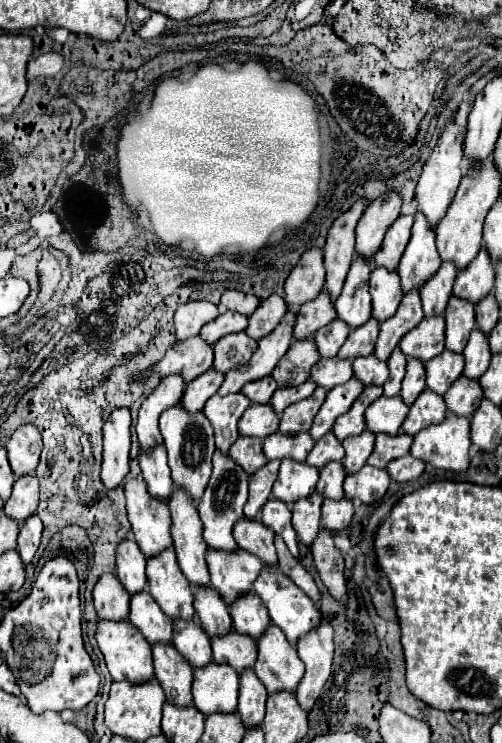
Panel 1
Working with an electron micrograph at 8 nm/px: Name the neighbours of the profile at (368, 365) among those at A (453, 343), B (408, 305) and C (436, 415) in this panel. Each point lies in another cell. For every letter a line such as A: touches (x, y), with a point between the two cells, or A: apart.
A: apart
B: touches (379, 358)
C: apart

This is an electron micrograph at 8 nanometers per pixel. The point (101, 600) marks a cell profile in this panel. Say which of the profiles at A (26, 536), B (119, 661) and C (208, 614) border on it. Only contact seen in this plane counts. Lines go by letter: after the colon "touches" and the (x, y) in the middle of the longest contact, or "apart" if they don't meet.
A: apart
B: touches (113, 621)
C: apart

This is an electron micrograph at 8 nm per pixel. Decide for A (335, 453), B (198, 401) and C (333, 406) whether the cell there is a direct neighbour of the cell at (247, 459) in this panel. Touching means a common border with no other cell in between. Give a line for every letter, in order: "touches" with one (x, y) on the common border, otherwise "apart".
A: apart
B: apart
C: apart

